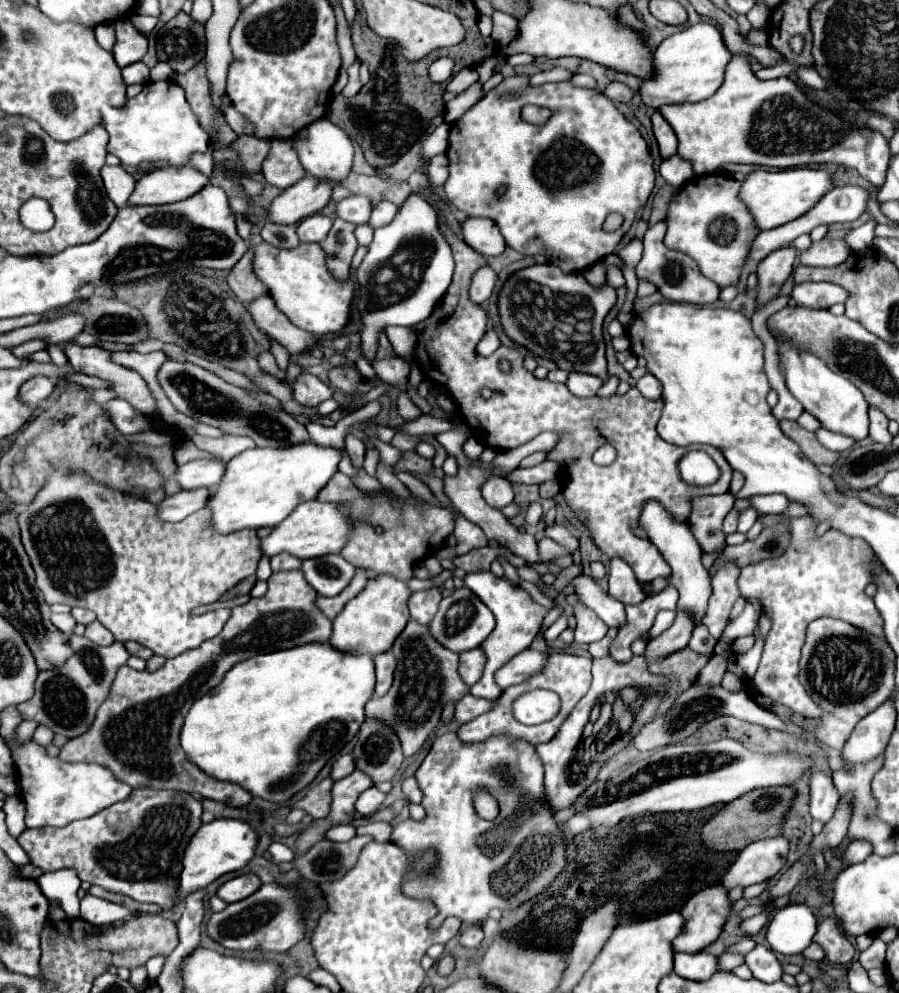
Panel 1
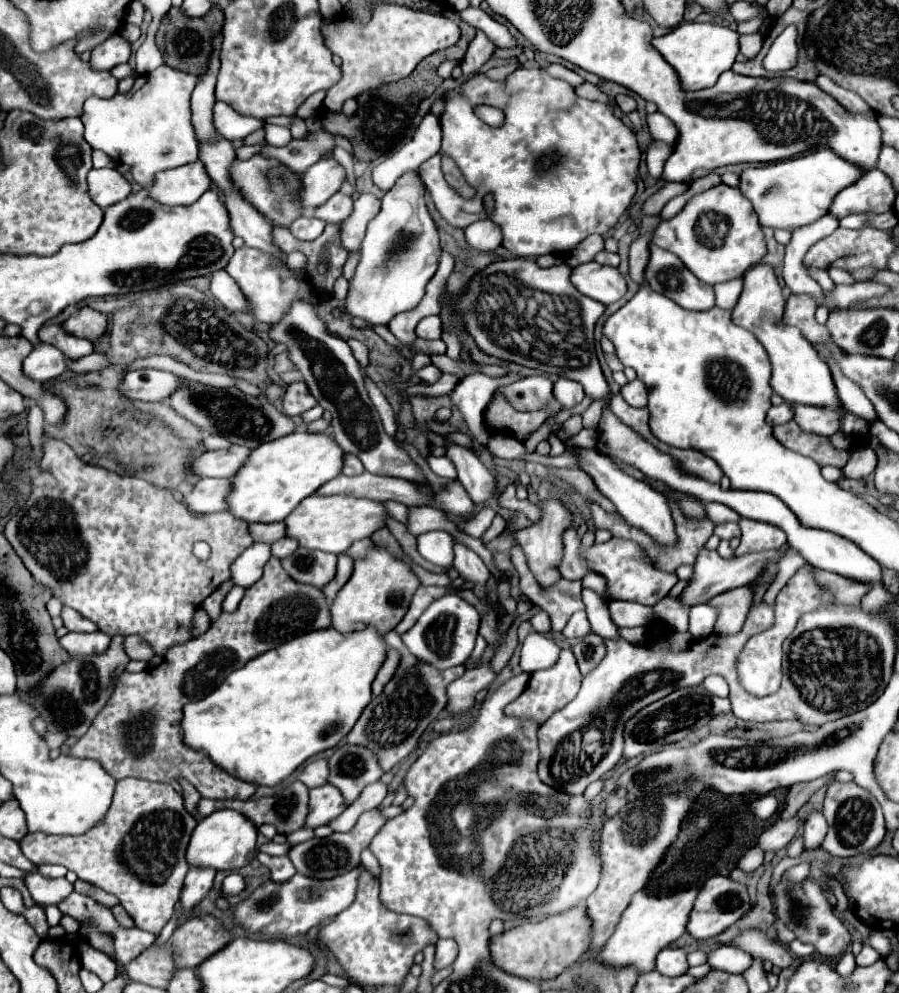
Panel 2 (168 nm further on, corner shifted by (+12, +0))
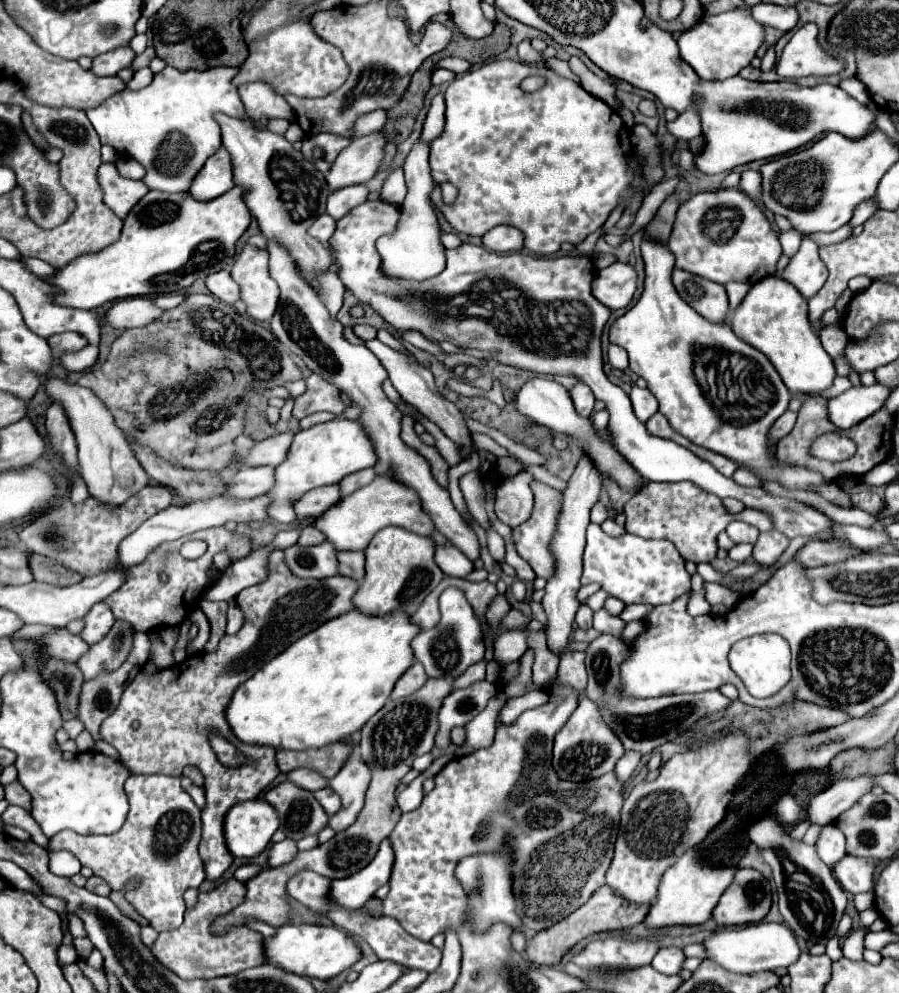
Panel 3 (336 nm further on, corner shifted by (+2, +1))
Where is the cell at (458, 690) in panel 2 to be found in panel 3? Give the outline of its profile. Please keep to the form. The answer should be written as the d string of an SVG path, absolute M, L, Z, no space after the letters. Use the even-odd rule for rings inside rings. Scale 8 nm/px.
M474 682L466 688L454 690L442 704L442 710L438 714L440 728L436 734L436 746L448 748L450 746L450 730L454 726L464 726L470 722L476 714L480 714L486 708L488 702L488 682Z

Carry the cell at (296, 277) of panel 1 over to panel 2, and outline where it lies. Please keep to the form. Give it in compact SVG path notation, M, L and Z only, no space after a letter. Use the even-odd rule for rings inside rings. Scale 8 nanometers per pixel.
M252 247L236 249L234 257L226 265L226 271L238 283L246 301L252 305L254 319L262 321L262 323L270 323L270 325L278 323L290 309L290 303L294 299L296 301L304 299L304 293L306 293L302 283L292 275L292 271L286 265L282 265L280 261L274 261L268 253L256 251Z

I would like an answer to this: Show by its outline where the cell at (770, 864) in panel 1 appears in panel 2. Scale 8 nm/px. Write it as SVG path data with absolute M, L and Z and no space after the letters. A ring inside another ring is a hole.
M794 815L790 819L778 819L768 831L764 831L760 835L756 845L760 845L762 851L780 851L796 837L800 823L802 823L802 817L798 817L798 815Z

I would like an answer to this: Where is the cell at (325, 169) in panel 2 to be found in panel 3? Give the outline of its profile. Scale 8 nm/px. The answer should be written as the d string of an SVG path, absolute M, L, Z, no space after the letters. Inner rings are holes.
M380 132L362 136L362 138L354 138L350 142L350 146L340 152L340 156L334 160L334 164L330 166L330 170L326 174L326 182L328 182L330 190L340 190L340 188L346 188L346 186L352 186L352 184L366 184L376 174L376 170L382 162L384 144L386 142L384 142L384 136Z

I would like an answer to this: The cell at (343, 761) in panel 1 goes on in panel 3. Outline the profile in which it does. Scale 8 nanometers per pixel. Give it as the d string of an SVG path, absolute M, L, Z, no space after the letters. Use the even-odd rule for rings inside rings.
M298 768L298 770L288 772L288 780L292 780L294 784L298 784L300 788L306 788L310 792L316 792L316 790L328 786L328 778L324 778L316 770L308 770L308 768Z

